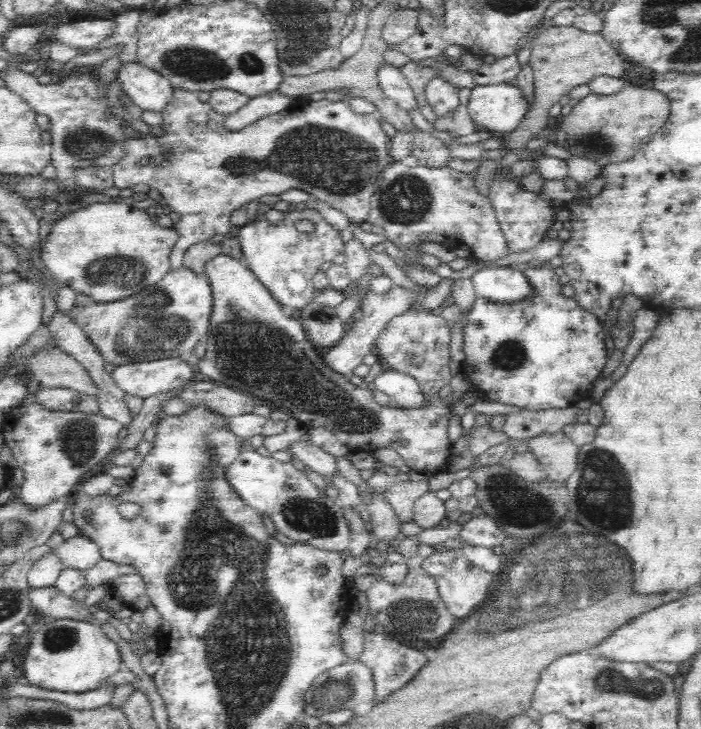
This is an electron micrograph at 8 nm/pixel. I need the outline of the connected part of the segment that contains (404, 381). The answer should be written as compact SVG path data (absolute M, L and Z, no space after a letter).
M395 369L382 371L373 380L372 388L384 392L392 408L420 410L424 406L424 393L416 379Z

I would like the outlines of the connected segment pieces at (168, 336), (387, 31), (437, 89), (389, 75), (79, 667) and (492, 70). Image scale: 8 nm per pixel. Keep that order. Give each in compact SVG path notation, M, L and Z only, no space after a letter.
M182 265L168 272L149 293L138 292L122 300L74 306L69 315L74 323L82 327L90 342L94 343L104 362L112 362L116 366L152 362L194 353L198 342L207 342L212 302L214 302L212 298L212 287L210 287L208 275L205 272L196 274Z
M400 9L390 14L384 24L381 36L386 45L400 45L417 30L419 12L416 9Z
M440 76L434 77L426 86L428 105L437 118L444 118L460 105L459 89Z
M384 62L378 69L377 79L385 98L407 112L418 110L414 92L398 67Z
M56 619L40 626L36 632L30 632L31 642L27 646L23 661L24 677L30 685L58 692L81 693L96 690L115 672L118 672L122 656L116 643L108 638L98 623L72 619Z
M517 53L497 58L492 64L480 64L478 68L469 73L472 75L474 85L490 85L490 84L508 84L521 69L521 65L517 61Z

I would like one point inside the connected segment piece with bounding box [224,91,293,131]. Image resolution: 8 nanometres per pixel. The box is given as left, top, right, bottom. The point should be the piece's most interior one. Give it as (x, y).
(275, 102)

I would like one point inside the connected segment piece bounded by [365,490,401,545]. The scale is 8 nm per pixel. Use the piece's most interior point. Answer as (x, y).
(385, 524)

